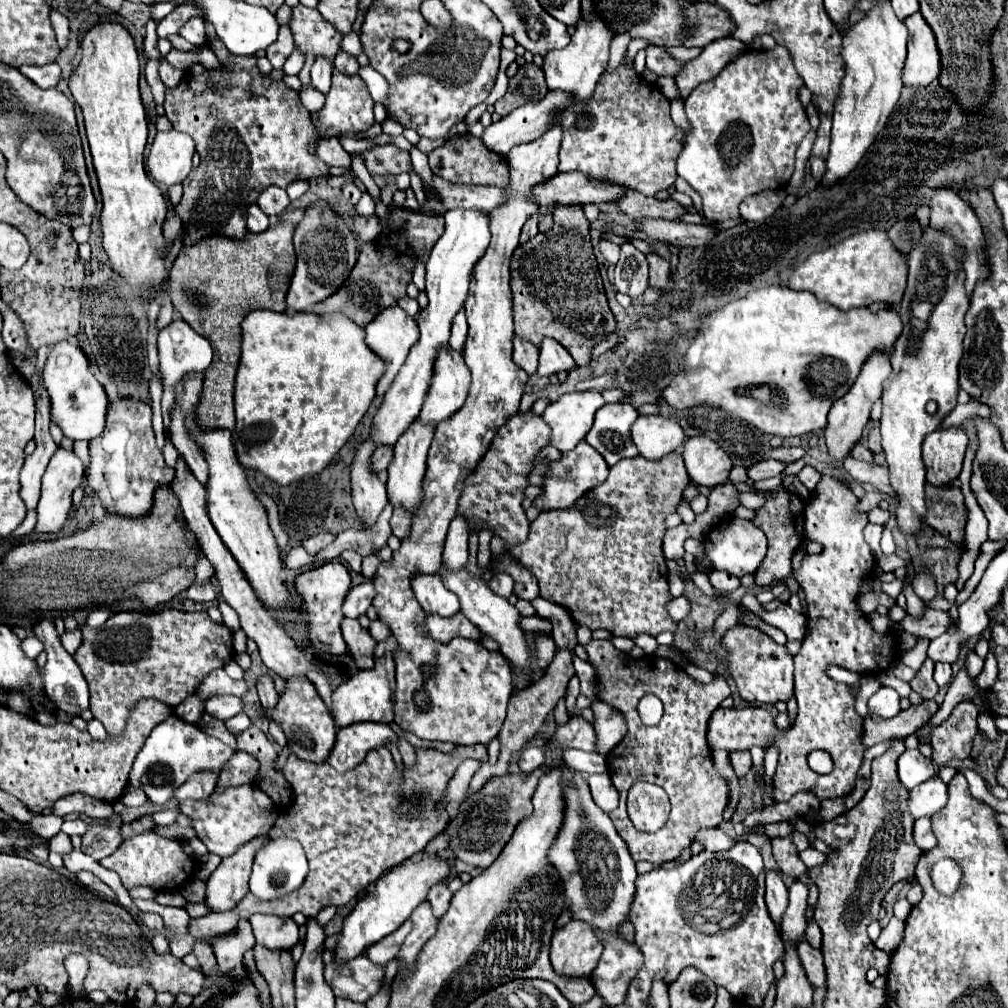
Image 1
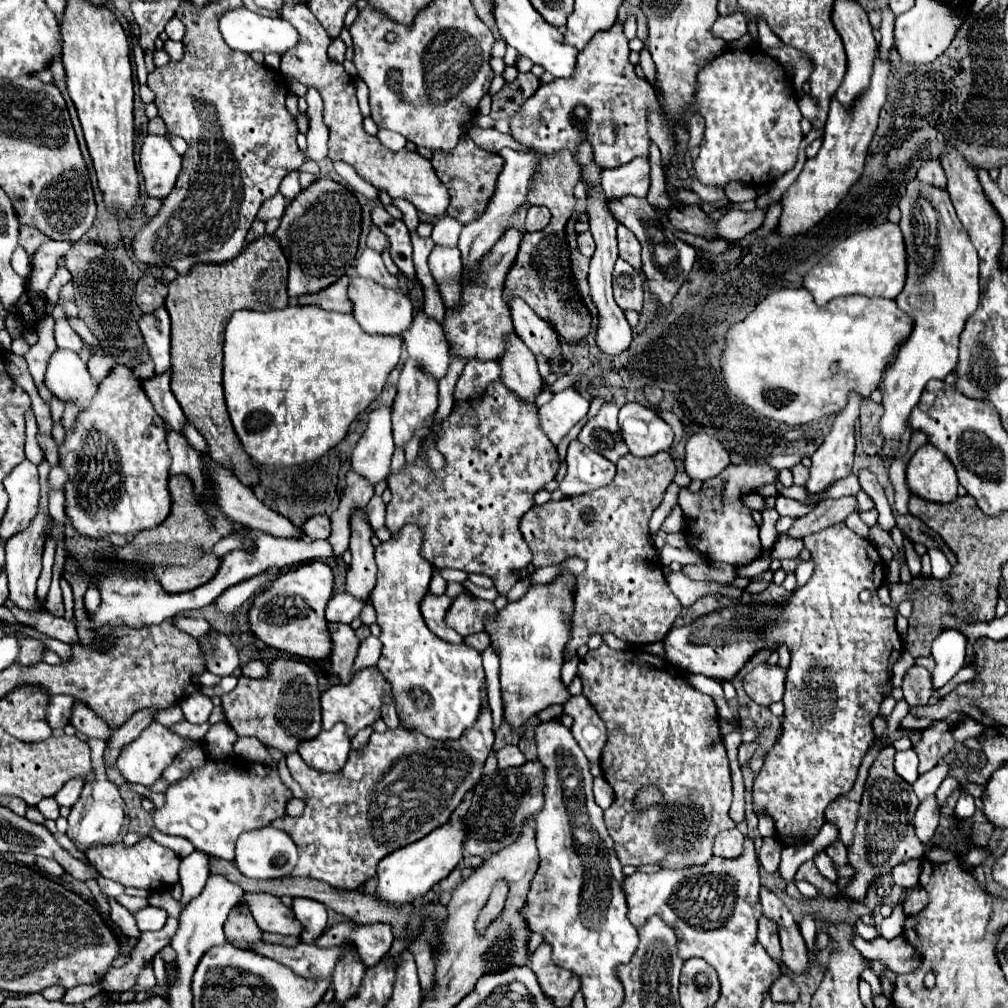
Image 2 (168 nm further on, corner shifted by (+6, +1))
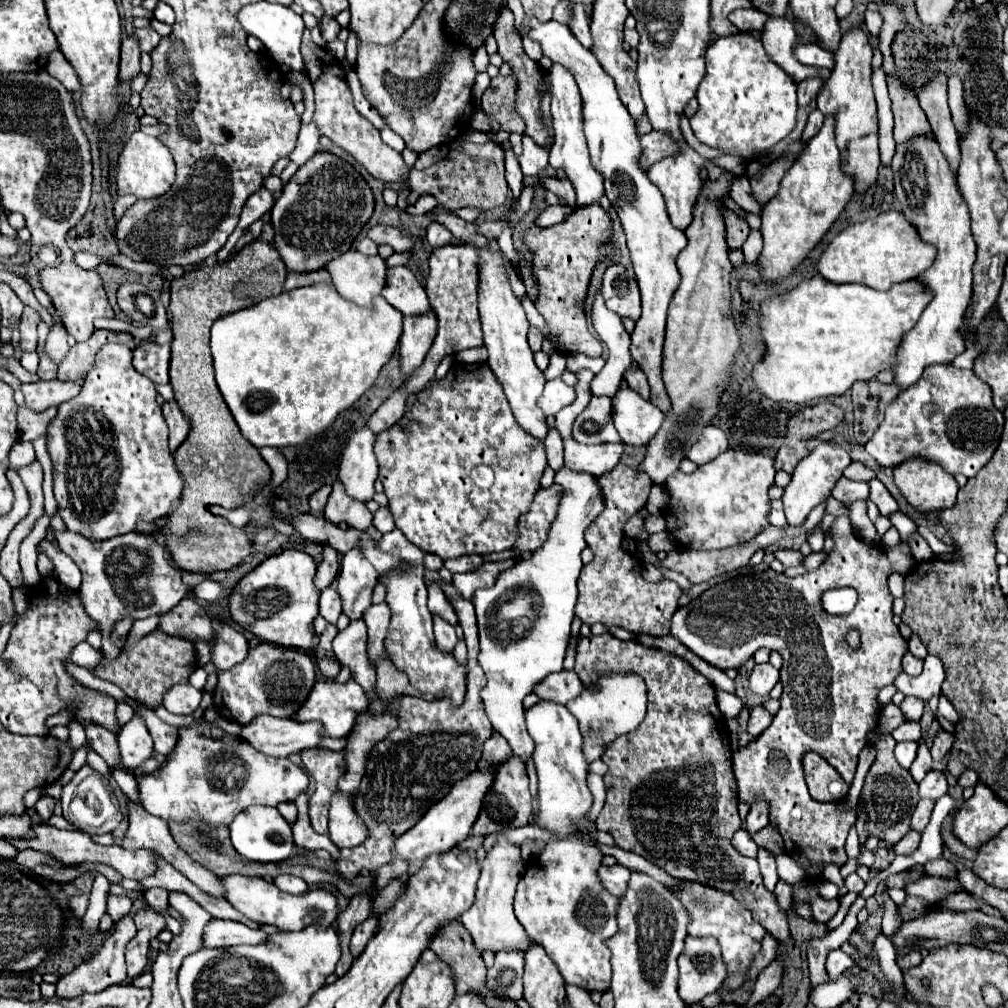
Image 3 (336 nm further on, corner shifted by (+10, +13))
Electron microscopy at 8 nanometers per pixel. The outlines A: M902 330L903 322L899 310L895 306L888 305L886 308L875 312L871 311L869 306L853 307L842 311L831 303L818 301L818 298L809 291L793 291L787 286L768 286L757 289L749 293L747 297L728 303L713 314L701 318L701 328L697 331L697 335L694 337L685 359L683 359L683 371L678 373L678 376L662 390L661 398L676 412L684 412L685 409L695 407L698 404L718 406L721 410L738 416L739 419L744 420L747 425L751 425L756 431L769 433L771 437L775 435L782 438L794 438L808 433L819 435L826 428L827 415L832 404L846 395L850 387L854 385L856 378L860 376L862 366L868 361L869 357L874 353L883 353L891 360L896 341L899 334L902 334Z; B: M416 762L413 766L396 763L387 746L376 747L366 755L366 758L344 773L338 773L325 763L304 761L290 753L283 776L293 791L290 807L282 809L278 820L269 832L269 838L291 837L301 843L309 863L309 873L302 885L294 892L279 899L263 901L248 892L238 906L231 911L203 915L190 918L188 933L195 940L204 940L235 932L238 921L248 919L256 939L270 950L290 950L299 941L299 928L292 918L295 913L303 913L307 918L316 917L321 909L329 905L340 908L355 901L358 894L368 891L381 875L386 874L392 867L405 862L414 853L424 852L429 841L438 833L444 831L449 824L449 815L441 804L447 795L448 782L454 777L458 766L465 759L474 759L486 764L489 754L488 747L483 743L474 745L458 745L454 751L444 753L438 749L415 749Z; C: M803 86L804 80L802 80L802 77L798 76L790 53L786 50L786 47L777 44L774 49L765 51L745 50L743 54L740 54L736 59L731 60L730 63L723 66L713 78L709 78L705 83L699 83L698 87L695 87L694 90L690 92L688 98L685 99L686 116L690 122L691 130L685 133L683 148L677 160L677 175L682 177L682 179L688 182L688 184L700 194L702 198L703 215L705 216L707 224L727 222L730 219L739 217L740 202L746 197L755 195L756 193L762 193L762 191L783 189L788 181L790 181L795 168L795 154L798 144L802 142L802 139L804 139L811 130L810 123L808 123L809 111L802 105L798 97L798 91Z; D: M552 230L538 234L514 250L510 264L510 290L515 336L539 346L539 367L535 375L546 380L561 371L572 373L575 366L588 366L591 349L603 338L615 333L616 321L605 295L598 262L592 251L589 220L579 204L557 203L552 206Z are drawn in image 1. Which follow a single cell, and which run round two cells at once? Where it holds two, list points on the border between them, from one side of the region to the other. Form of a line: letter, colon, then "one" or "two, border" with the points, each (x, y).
A: one
B: two, border (291, 917), (256, 912), (249, 917), (249, 920)
C: one
D: two, border (539, 346), (547, 336), (554, 338), (567, 351), (575, 365)

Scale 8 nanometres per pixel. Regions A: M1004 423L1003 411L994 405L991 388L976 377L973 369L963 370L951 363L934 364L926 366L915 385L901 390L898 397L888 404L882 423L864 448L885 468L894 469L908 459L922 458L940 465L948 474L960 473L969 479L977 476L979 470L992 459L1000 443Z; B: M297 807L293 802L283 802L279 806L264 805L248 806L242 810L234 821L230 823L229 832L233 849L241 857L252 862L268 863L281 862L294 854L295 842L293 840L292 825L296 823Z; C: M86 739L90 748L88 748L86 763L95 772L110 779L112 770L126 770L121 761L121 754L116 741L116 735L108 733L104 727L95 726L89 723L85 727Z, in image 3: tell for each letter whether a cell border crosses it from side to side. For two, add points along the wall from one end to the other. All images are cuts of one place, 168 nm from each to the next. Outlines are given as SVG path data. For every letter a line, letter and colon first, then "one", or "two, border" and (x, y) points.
A: one
B: two, border (274, 807), (282, 816), (291, 825)
C: two, border (90, 748), (104, 760), (111, 770)

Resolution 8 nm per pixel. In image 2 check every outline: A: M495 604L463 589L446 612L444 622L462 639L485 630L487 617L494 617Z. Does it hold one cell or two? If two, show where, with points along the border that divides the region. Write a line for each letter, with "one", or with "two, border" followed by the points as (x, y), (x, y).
A: one

